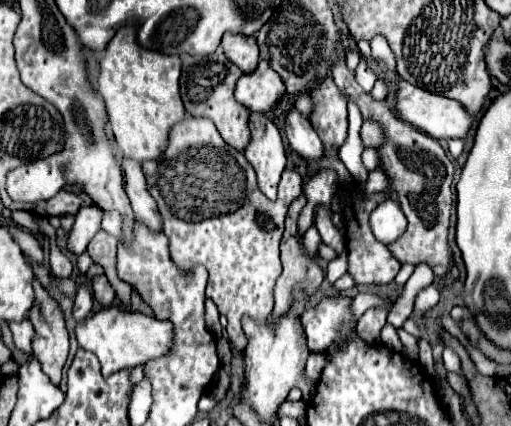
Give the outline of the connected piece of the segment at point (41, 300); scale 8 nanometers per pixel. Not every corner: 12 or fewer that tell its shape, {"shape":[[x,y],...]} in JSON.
{"shape":[[38,280],[28,312],[32,352],[58,386],[68,358],[68,332],[58,302]]}

